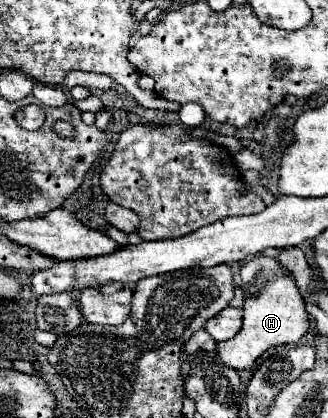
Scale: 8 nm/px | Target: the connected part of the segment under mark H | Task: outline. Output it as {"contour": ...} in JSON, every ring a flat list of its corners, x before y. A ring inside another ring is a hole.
{"contour":[[256,255,240,267,240,277,244,283,242,291,246,297,244,325,236,337,216,345,216,351,222,357,224,365,236,371,250,369,254,361,274,345,298,343,310,329,310,317,306,311,306,303,298,291,296,279,278,259]]}

